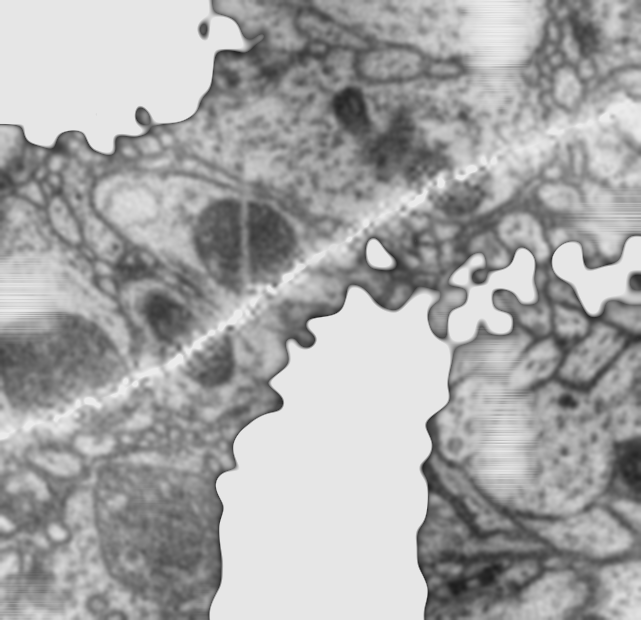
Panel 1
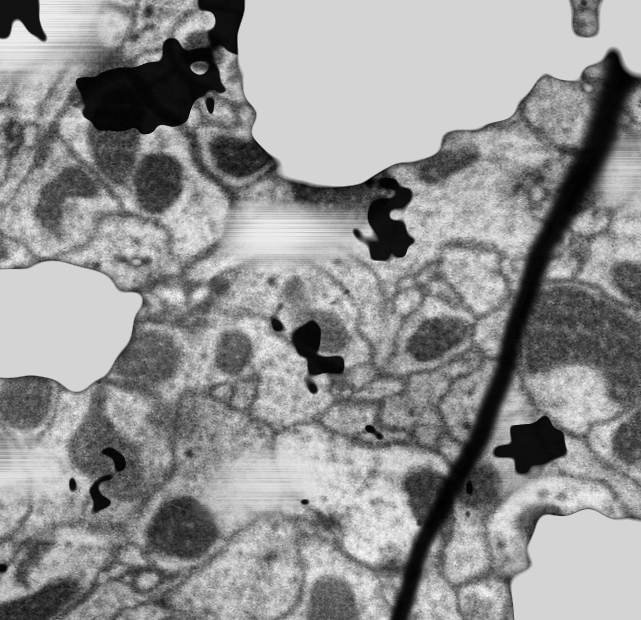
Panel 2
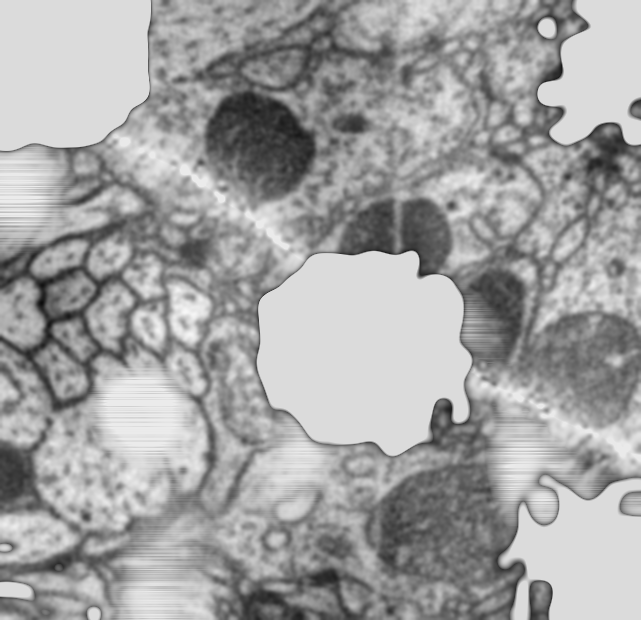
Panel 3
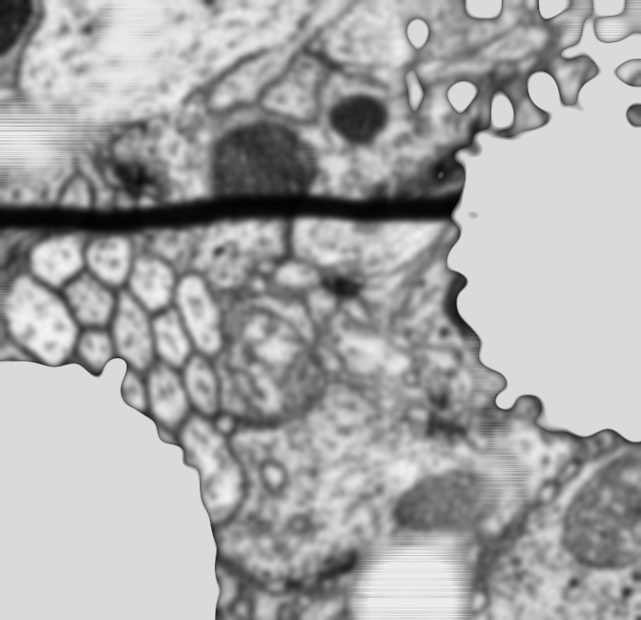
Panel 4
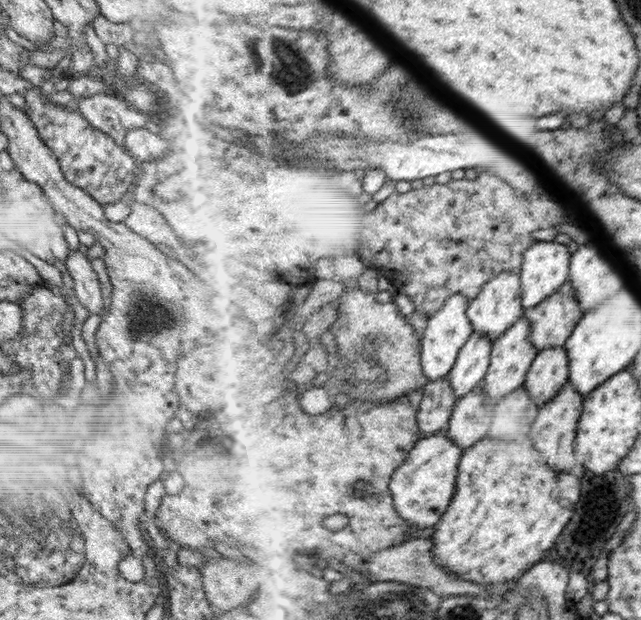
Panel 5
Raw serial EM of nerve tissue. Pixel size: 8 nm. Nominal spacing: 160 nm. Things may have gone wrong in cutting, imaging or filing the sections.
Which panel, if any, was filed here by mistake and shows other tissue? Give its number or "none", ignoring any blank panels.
2

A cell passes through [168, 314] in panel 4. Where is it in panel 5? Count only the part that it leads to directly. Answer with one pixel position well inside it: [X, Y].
[474, 364]

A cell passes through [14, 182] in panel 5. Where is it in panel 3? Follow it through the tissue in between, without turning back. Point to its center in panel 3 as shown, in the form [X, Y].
[603, 360]

